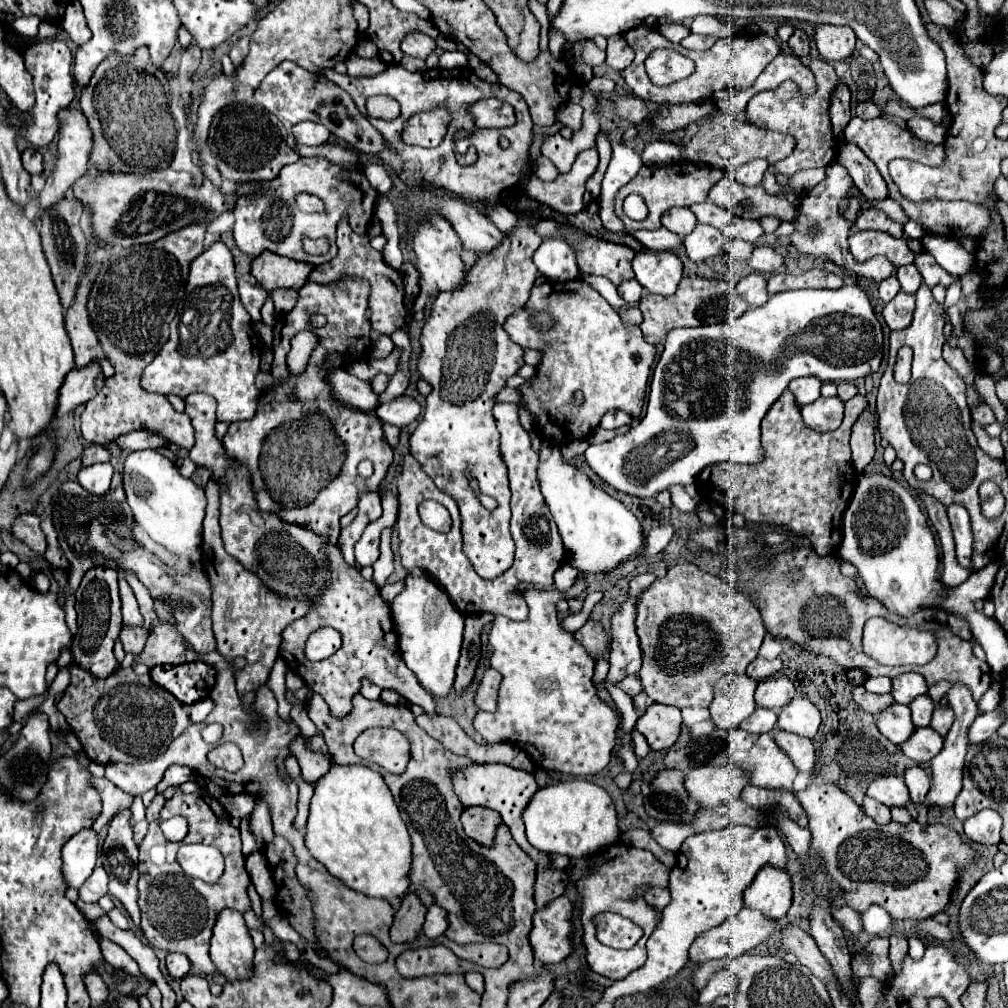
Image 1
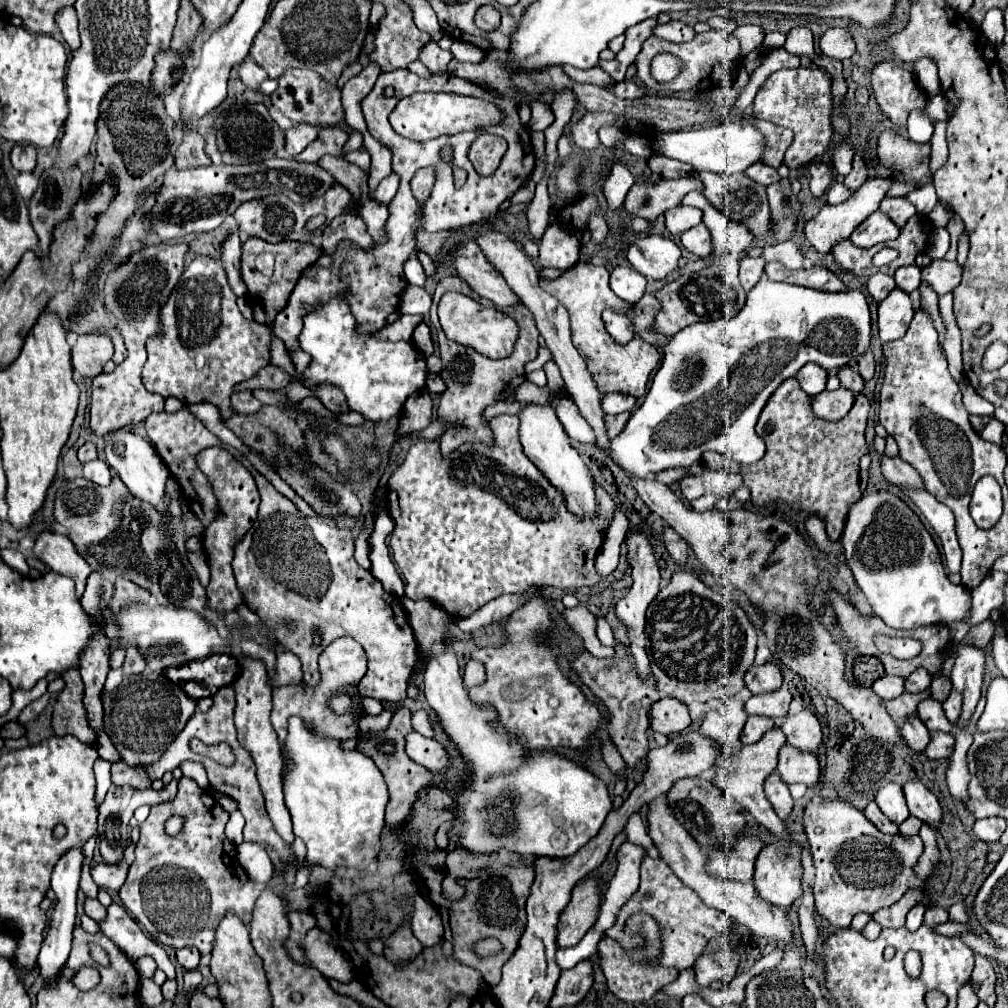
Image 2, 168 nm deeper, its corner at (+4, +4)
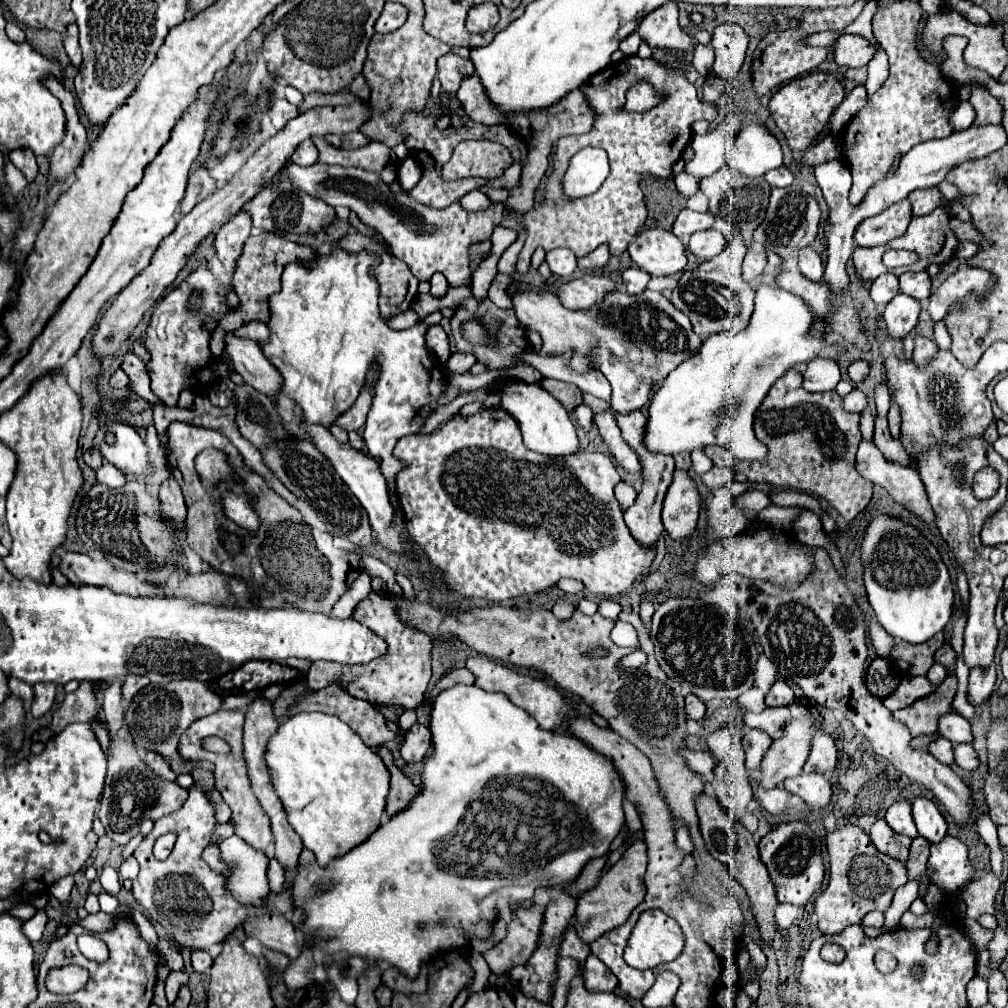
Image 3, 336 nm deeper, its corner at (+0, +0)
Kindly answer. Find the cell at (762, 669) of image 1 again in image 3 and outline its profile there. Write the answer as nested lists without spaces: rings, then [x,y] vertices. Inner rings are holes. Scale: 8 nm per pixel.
[[[776,680],[766,694],[766,706],[788,706],[792,702],[794,702],[792,688],[786,682]]]

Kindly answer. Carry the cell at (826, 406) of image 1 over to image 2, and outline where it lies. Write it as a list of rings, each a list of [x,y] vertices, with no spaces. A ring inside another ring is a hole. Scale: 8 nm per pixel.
[[[838,388],[834,392],[824,390],[814,398],[814,406],[812,410],[816,412],[816,416],[820,418],[828,418],[828,420],[840,420],[848,414],[848,410],[852,408],[856,400],[856,394],[852,390],[846,388]]]

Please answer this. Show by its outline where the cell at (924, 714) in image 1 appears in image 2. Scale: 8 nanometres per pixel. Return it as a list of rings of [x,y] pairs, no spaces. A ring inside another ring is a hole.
[[[934,698],[920,702],[918,718],[926,724],[926,728],[930,728],[930,732],[950,732],[952,730],[952,724],[948,722],[944,708]]]

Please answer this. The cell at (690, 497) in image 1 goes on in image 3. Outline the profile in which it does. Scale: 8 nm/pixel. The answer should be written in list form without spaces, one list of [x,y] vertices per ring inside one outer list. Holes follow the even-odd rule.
[[[714,466],[710,472],[706,472],[702,476],[702,482],[706,488],[720,488],[720,486],[728,486],[734,478],[734,472],[730,468],[718,468]]]

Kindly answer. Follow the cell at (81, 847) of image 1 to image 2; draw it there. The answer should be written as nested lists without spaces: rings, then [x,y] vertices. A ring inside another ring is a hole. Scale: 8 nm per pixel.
[[[72,848],[66,852],[64,860],[58,860],[54,872],[52,872],[52,890],[56,894],[54,906],[48,912],[48,932],[42,944],[42,950],[38,954],[38,964],[40,964],[40,974],[52,982],[56,978],[56,970],[60,970],[70,954],[70,944],[72,944],[72,930],[76,924],[76,892],[78,892],[78,882],[80,882],[80,868],[82,868],[82,850]]]

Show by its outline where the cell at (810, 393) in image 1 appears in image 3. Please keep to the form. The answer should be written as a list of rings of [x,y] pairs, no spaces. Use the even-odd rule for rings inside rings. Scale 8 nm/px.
[[[816,358],[804,372],[804,390],[808,392],[832,392],[840,382],[840,370],[834,360]]]

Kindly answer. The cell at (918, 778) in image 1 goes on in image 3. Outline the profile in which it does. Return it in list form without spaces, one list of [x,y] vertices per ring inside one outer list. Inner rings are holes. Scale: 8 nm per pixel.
[[[916,798],[912,802],[912,814],[918,826],[918,834],[924,836],[928,842],[940,842],[946,836],[948,824],[932,800]]]

